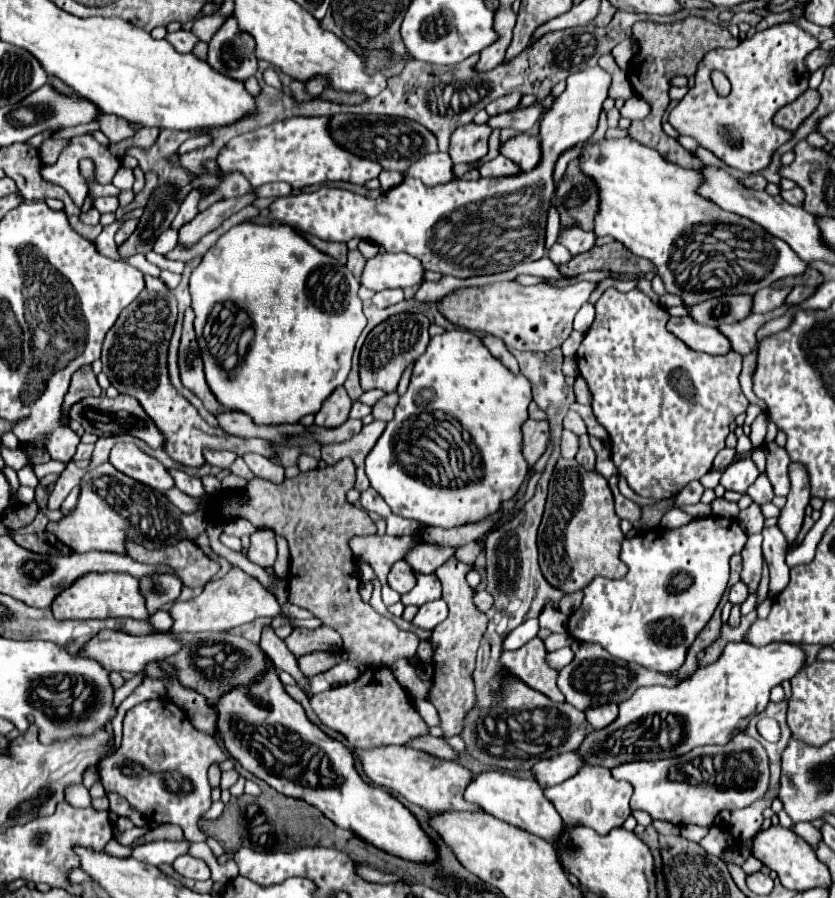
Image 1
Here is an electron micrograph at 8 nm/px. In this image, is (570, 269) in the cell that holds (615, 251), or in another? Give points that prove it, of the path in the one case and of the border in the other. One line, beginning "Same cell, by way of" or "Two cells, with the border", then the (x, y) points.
Same cell, by way of (595, 262)

